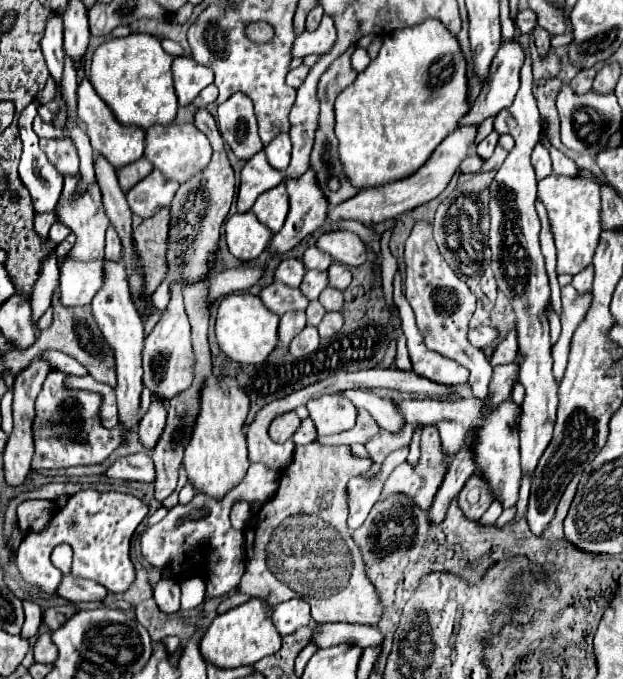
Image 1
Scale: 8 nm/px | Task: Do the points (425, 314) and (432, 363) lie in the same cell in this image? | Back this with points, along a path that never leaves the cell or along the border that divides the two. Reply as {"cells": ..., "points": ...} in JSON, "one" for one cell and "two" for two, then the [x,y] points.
{"cells":"two","points":[[406,295],[414,311],[418,330],[423,336],[426,346],[430,350],[439,352],[442,356],[451,358],[460,364]]}

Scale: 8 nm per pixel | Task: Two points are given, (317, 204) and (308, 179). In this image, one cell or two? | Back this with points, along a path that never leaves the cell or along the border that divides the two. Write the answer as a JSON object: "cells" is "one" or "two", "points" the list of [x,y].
{"cells":"one","points":[[309,192]]}

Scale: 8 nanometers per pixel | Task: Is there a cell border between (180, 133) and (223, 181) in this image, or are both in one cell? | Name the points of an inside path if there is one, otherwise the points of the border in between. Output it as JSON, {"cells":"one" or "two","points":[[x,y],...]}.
{"cells":"two","points":[[180,184],[191,180],[200,172],[203,172],[208,167],[213,154],[208,137],[193,123]]}

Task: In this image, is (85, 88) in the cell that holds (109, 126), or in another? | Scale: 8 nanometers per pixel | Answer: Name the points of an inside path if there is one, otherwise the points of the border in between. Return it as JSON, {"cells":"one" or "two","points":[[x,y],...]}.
{"cells":"one","points":[[97,107]]}

